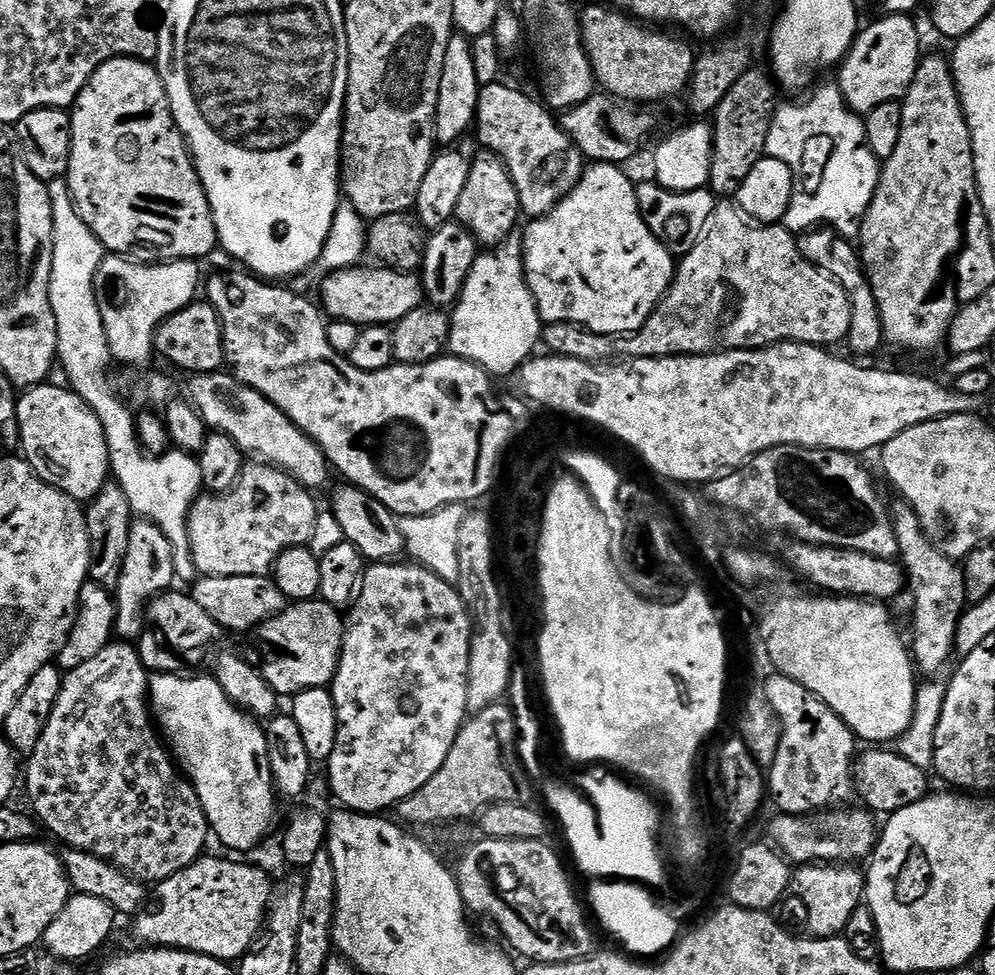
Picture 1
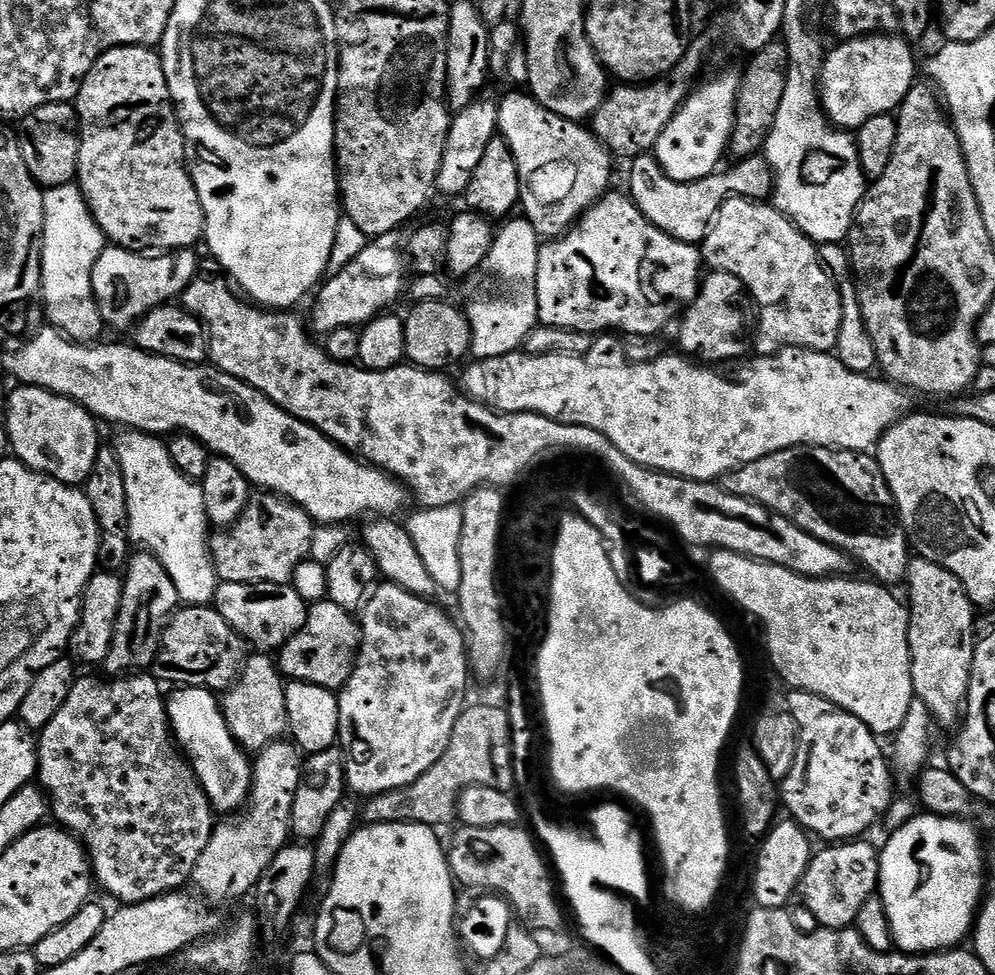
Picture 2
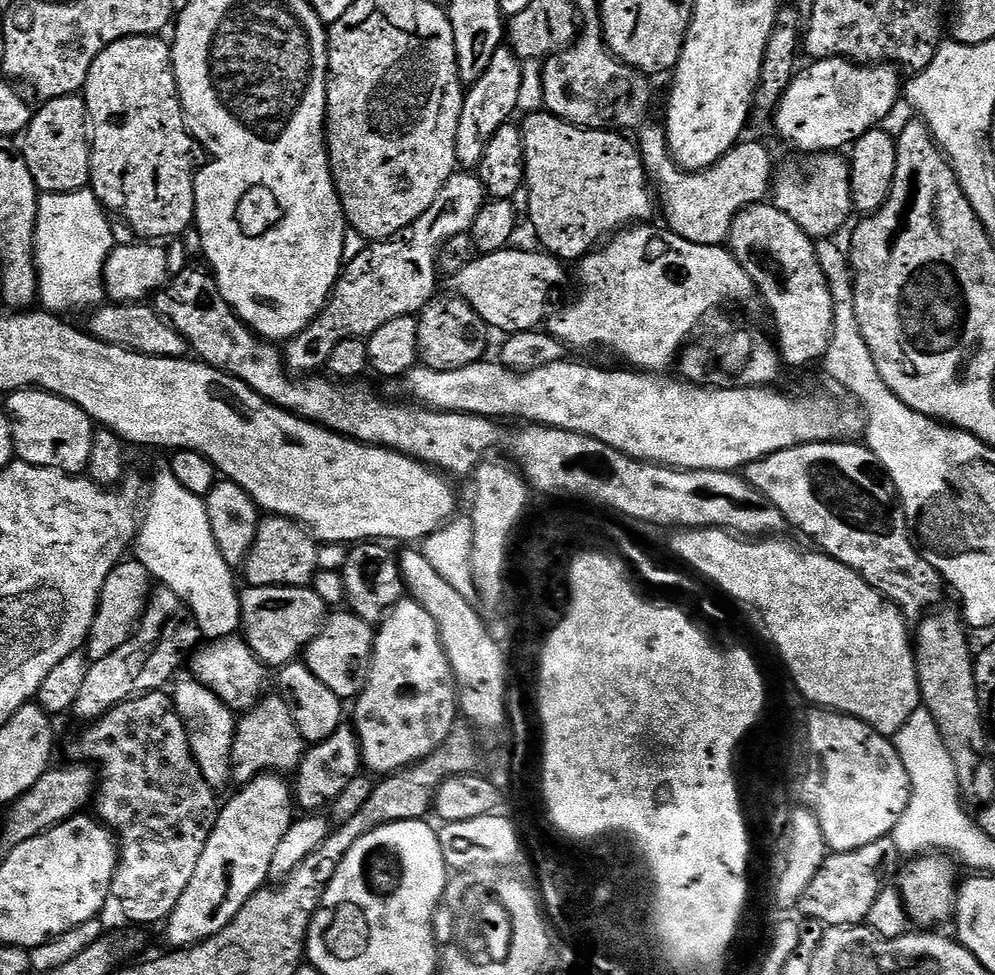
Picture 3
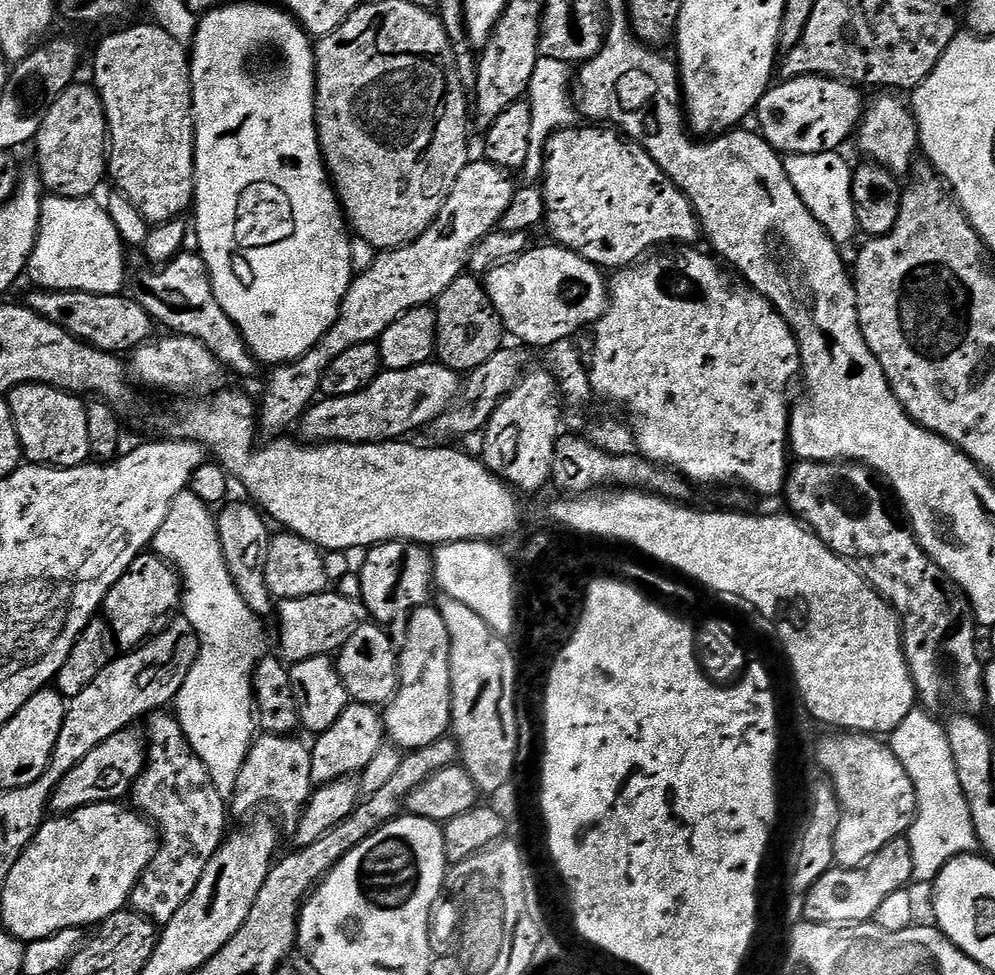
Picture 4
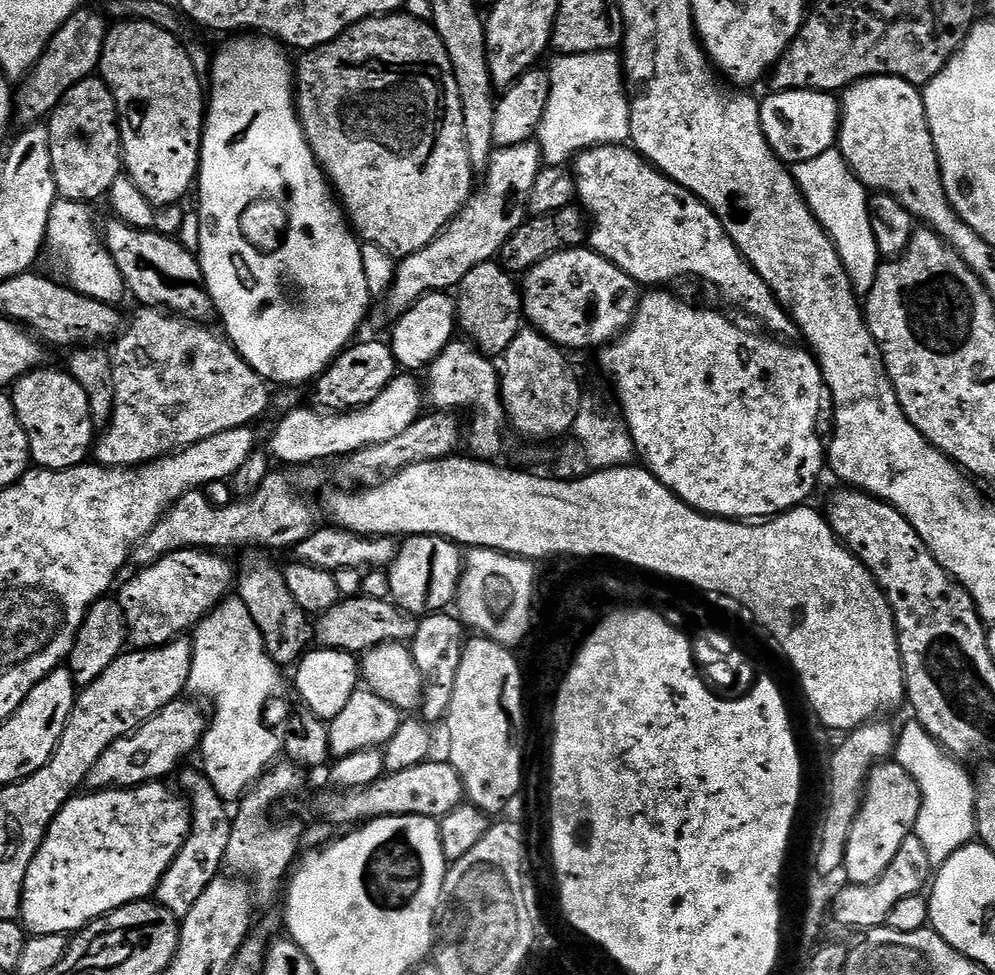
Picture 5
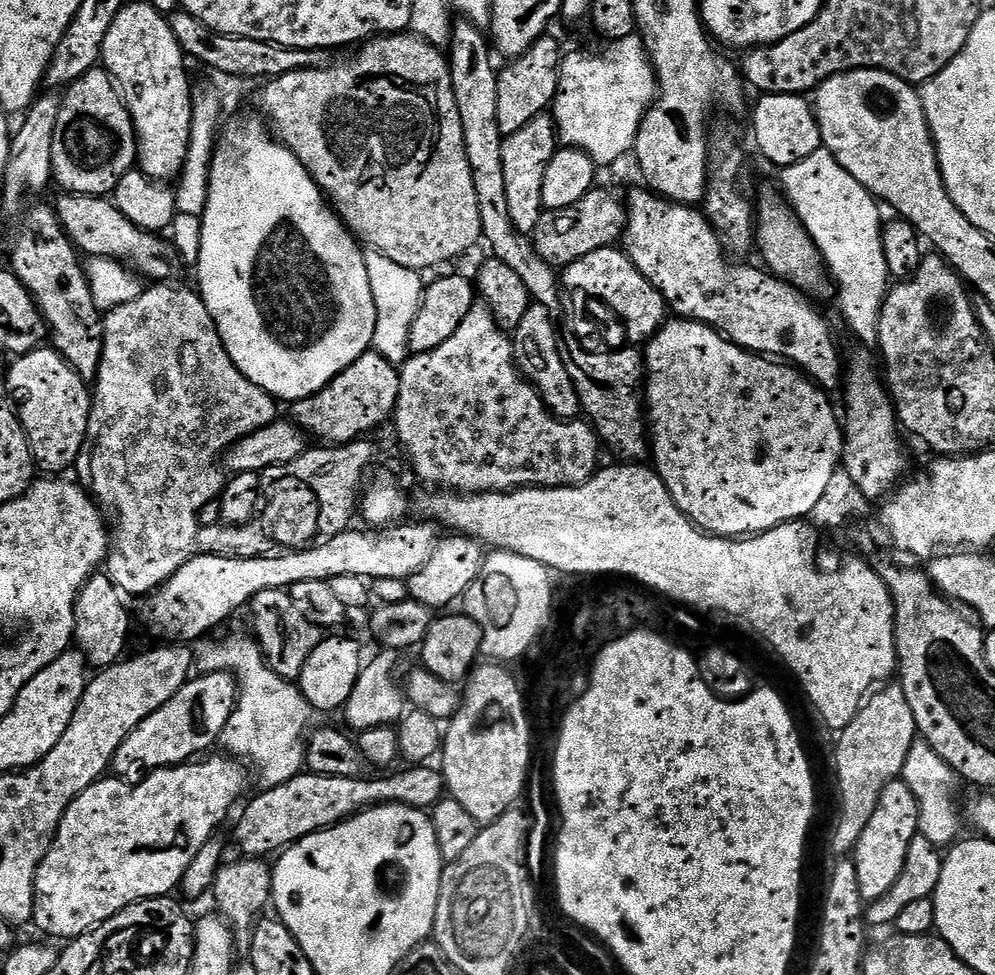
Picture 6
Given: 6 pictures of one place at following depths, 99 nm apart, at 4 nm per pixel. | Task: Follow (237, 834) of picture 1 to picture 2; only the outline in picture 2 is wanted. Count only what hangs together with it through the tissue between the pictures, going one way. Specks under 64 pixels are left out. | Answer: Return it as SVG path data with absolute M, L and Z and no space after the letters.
M187 686L177 687L173 692L176 693L169 695L166 703L175 743L190 761L213 809L217 813L224 812L220 814L232 814L243 809L252 790L252 764L240 743L230 734L217 693Z

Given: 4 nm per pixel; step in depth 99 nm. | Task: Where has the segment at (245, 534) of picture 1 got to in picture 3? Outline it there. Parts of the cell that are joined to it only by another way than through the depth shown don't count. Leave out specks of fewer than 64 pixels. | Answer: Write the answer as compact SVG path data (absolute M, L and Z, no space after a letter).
M269 515L261 519L254 546L244 559L242 571L253 588L258 586L286 586L302 588L315 581L319 569L319 547L307 528L282 516Z

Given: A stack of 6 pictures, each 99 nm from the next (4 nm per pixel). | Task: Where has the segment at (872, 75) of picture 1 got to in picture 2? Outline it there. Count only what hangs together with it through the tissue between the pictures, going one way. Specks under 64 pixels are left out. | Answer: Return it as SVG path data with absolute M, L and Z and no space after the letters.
M873 34L857 40L837 43L837 48L827 53L818 81L818 101L829 124L841 130L859 130L870 118L887 116L899 109L900 103L917 83L916 56L909 41L899 34Z

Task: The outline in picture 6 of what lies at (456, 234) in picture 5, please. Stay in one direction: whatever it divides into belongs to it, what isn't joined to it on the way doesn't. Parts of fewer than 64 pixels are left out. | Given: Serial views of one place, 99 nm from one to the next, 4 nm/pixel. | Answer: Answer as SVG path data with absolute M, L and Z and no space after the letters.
M548 114L536 116L514 135L505 139L503 146L503 169L505 171L507 205L515 228L524 235L531 235L543 213L541 202L542 179L550 158L558 150L558 126Z

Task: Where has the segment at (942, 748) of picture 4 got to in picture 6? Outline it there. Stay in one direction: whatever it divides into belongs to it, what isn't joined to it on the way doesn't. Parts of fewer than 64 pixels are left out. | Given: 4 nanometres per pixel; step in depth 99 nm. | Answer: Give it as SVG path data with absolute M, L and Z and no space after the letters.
M922 738L910 746L910 754L906 758L906 766L902 779L908 783L920 807L919 835L930 838L938 846L948 846L957 839L962 824L962 812L956 808L956 784L958 777L951 766Z

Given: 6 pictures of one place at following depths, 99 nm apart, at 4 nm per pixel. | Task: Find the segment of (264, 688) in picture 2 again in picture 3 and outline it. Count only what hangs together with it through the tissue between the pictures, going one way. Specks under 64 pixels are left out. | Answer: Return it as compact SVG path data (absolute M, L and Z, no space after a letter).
M279 694L265 695L257 700L254 707L249 708L236 721L236 733L234 734L234 746L232 747L232 775L237 785L249 784L255 776L265 774L292 774L300 767L306 751L306 742L294 722L294 714L290 714L290 706Z

